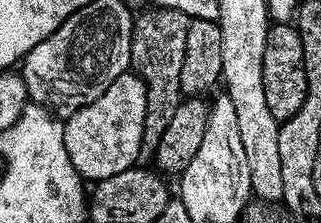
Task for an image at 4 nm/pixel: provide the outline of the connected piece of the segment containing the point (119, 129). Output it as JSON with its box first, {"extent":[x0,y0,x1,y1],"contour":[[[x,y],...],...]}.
{"extent":[64,71,147,183],"contour":[[[127,71],[91,103],[75,111],[64,122],[67,155],[82,178],[96,183],[138,164],[147,115],[147,87],[143,78]]]}

